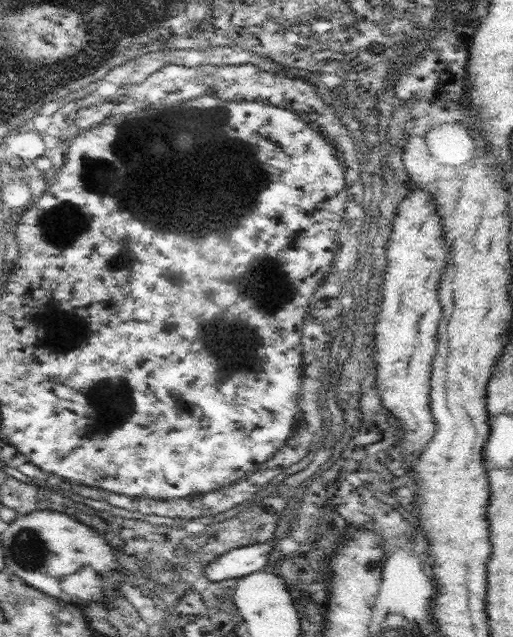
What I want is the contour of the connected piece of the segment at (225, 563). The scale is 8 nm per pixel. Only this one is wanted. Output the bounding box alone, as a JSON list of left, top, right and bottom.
[207,544,274,582]

